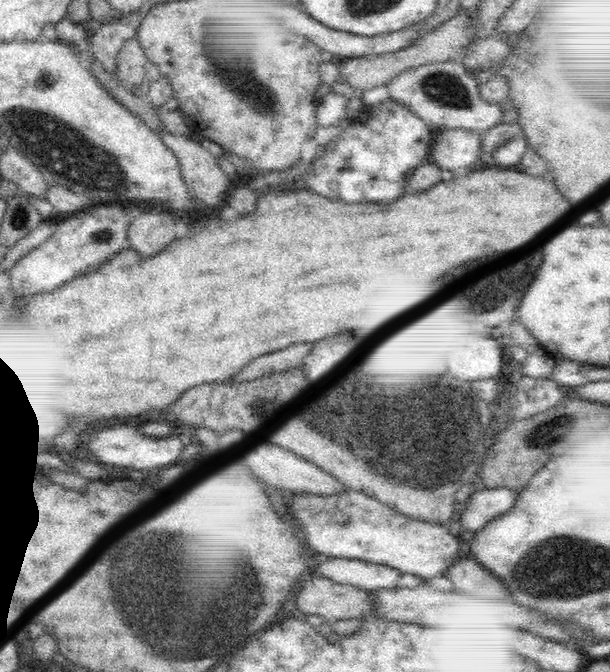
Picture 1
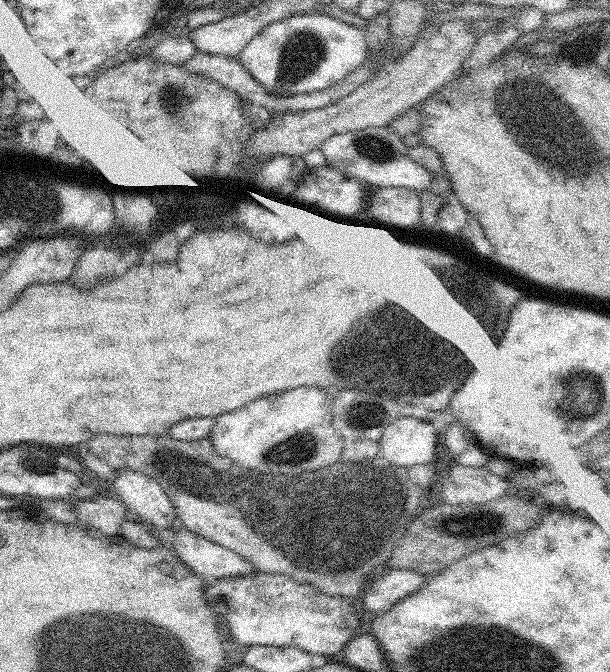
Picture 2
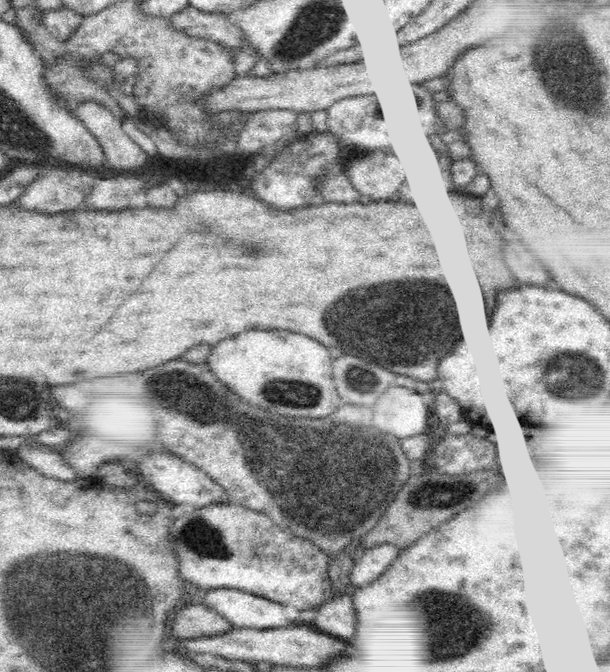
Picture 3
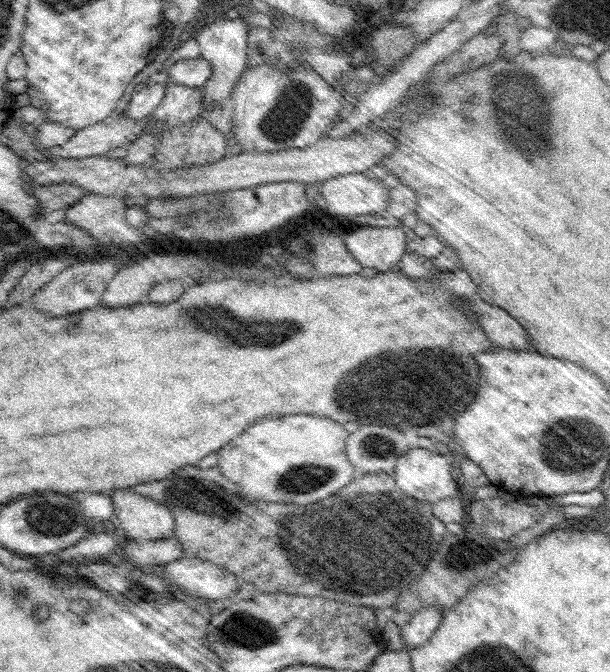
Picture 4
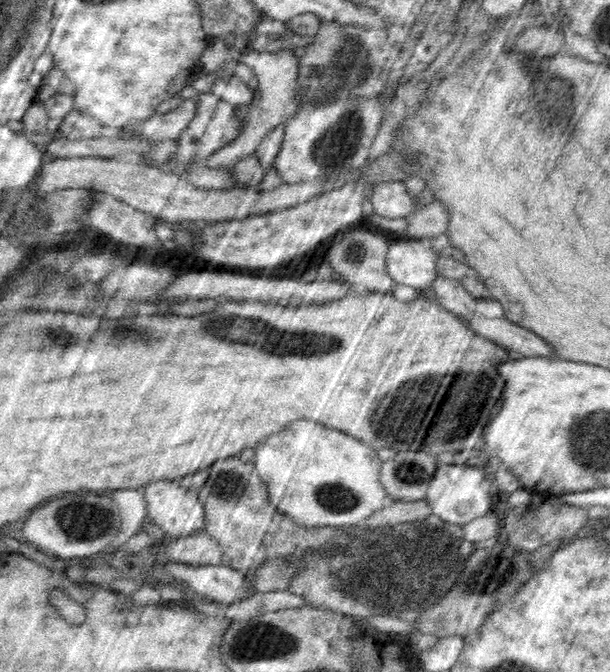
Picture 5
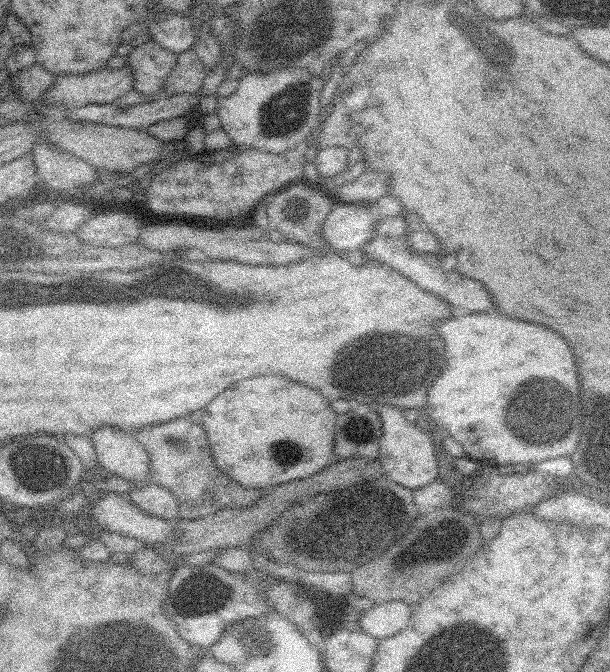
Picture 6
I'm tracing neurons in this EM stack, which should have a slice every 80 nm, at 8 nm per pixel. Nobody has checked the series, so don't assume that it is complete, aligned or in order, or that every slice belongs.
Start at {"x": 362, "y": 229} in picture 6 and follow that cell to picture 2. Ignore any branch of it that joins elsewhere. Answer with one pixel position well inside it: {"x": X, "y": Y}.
{"x": 396, "y": 209}

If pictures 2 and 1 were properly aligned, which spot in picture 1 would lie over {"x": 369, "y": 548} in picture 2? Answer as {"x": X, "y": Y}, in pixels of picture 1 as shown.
{"x": 449, "y": 470}

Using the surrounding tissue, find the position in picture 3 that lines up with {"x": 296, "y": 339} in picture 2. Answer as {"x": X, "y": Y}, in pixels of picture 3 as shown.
{"x": 300, "y": 290}

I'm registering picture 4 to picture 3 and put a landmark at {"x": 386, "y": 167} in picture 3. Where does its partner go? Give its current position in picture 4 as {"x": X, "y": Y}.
{"x": 390, "y": 235}

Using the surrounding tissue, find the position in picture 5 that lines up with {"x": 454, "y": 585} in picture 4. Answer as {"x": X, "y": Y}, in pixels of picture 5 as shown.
{"x": 483, "y": 603}

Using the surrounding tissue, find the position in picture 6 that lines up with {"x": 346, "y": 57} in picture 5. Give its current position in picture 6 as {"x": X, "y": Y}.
{"x": 303, "y": 13}

